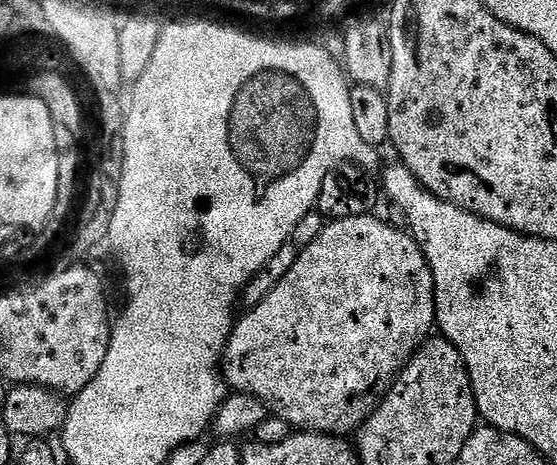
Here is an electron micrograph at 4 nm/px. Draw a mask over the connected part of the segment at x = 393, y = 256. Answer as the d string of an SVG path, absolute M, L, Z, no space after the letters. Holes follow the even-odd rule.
M370 215L349 217L346 221L331 221L301 252L296 256L293 267L265 295L261 303L250 306L247 314L234 322L231 336L227 339L226 349L221 358L221 377L224 384L235 393L253 397L283 423L293 427L294 432L318 433L320 435L336 435L335 433L351 433L362 426L371 415L380 400L381 394L388 388L389 382L411 360L413 354L420 348L419 342L419 277L415 274L415 257L411 254L412 242L402 237L395 229L386 229L378 225ZM273 389L279 391L282 397L274 401Z

